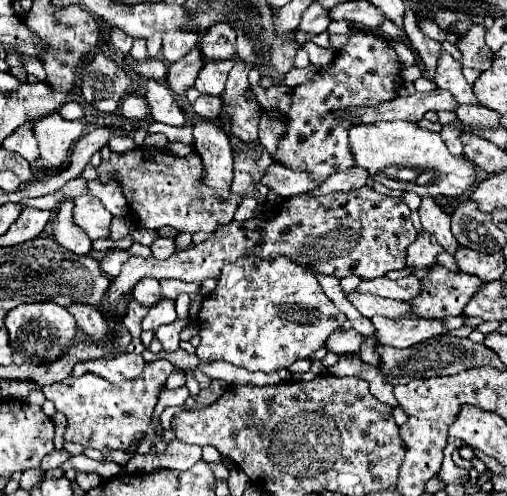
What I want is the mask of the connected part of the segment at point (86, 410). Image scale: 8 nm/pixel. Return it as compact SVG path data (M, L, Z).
M157 359L153 363L147 363L139 377L123 385L113 385L99 375L85 373L83 377L65 377L53 385L45 385L43 393L49 401L55 403L57 411L67 417L65 441L79 445L85 443L93 449L107 447L127 451L135 441L141 441L147 435L159 393L173 371L175 365L171 361Z

